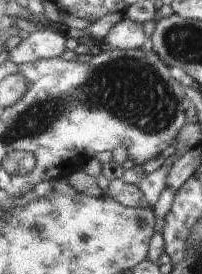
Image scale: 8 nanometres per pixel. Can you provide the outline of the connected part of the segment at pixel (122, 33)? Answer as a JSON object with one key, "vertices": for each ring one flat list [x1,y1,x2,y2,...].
{"vertices":[[123,18,110,30,104,41,106,47,113,49,140,49,147,42,147,32,143,23]]}

